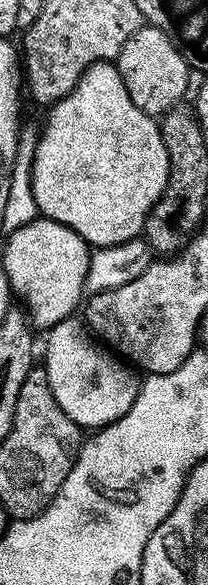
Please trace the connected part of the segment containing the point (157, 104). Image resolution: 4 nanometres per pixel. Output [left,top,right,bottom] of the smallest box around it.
[115,25,191,117]

